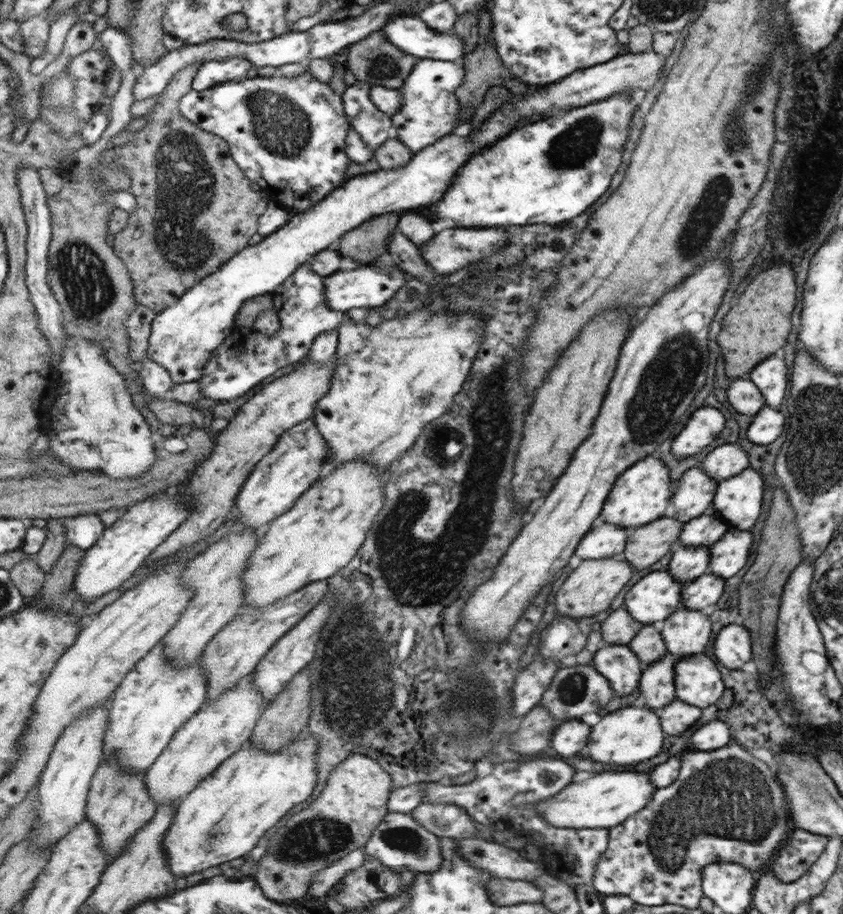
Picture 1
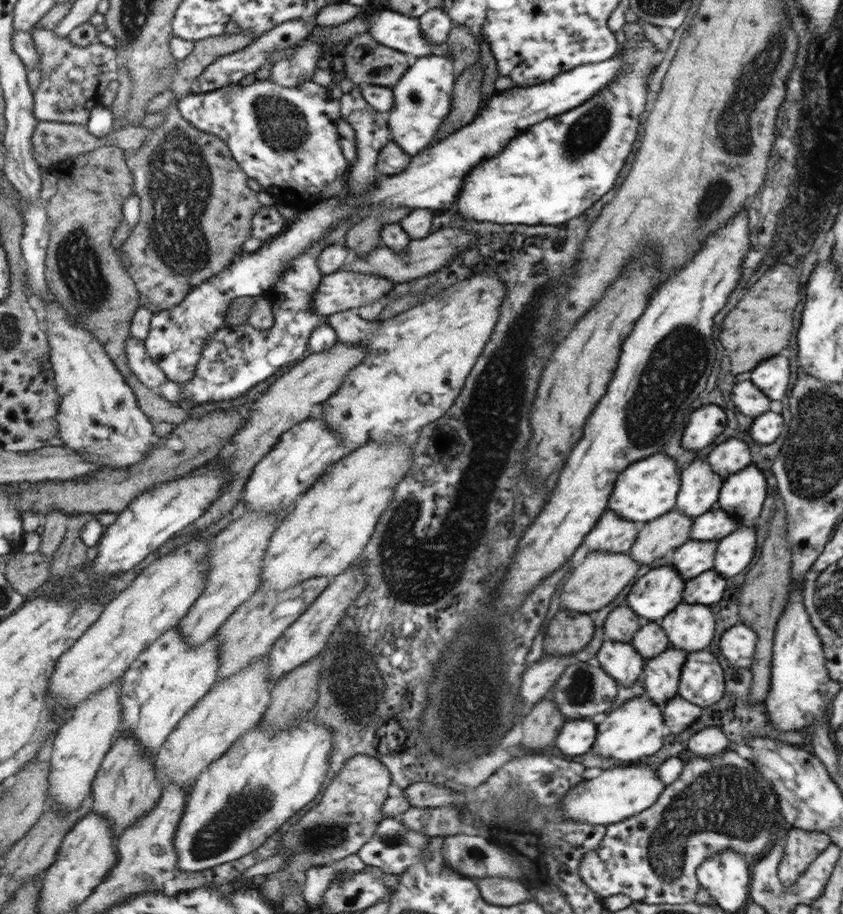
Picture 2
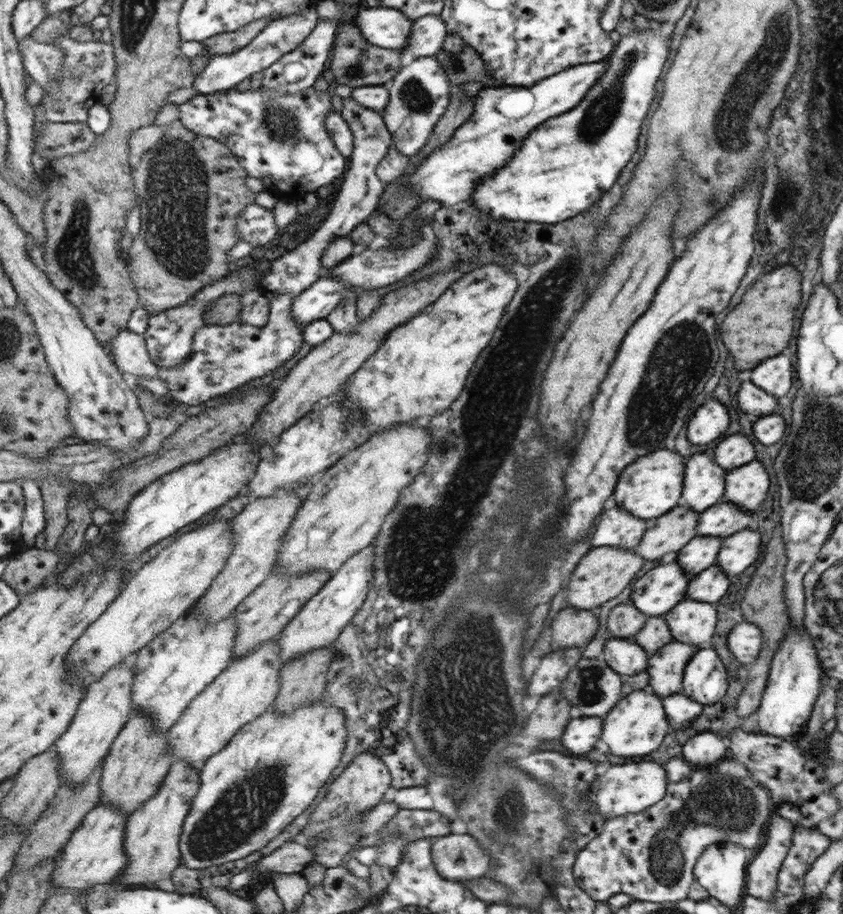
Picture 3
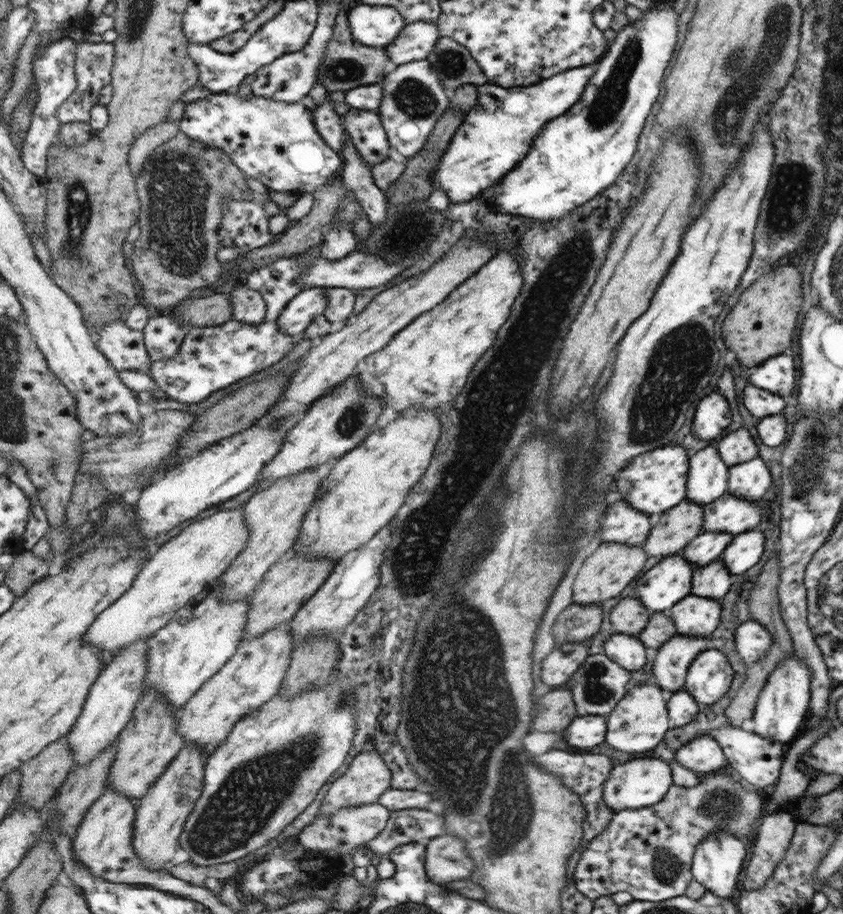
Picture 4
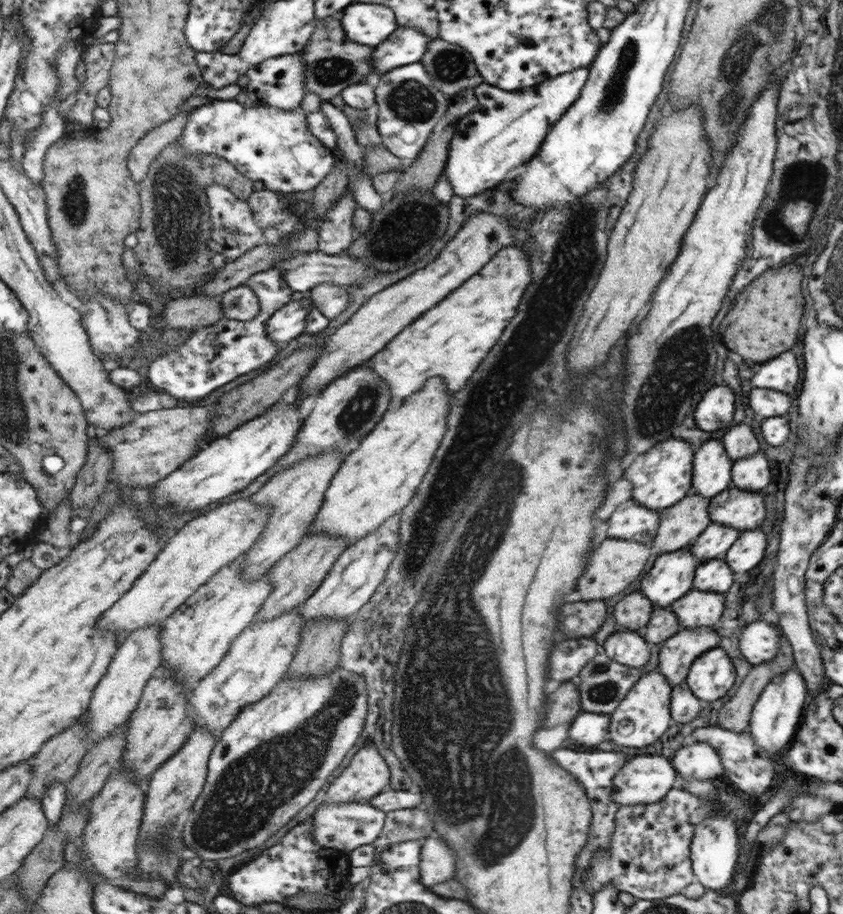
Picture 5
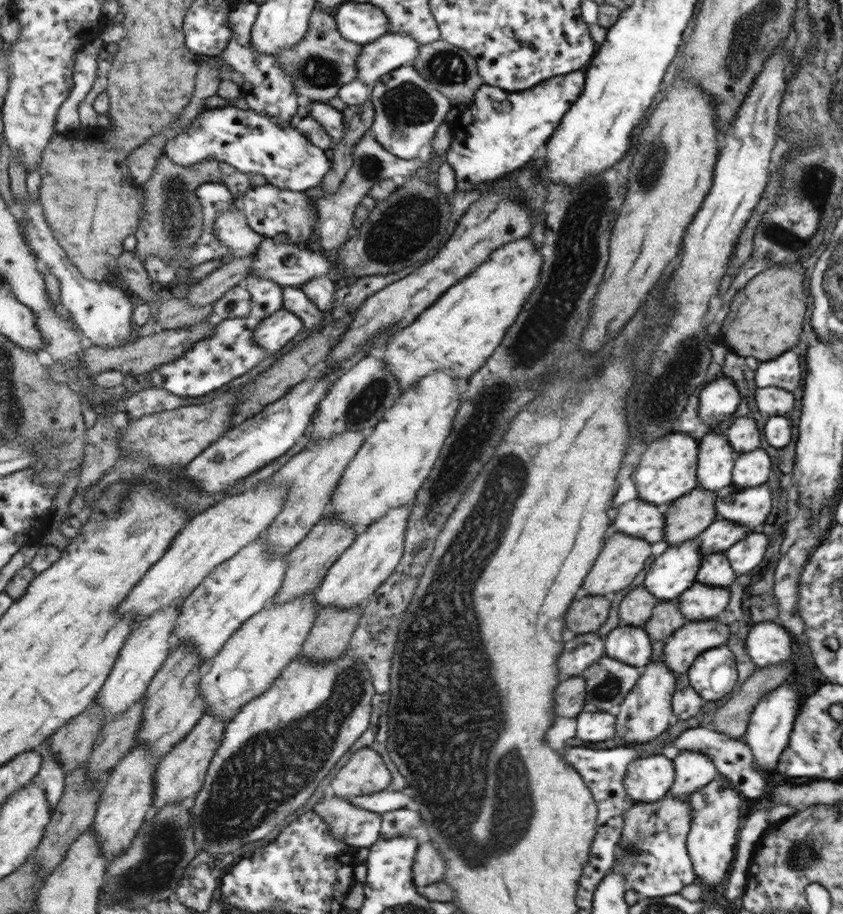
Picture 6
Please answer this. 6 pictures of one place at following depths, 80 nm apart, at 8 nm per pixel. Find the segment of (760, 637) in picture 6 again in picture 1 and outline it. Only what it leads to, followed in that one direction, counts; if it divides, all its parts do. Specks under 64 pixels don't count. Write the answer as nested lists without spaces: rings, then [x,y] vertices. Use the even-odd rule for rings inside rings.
[[[743,625],[724,626],[713,640],[716,659],[731,670],[740,669],[751,658],[754,639]]]

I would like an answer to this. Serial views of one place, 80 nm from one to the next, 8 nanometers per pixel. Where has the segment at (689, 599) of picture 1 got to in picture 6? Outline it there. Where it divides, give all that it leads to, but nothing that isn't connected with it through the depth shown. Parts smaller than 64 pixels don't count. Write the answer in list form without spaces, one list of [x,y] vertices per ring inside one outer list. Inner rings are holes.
[[[721,553],[708,554],[703,558],[700,571],[697,572],[697,584],[728,588],[736,578],[727,557]]]

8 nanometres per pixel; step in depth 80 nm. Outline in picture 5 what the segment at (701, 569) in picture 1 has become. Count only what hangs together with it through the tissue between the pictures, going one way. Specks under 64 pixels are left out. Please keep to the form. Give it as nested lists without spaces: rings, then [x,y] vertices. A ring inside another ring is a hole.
[[[710,522],[691,542],[689,548],[691,548],[692,555],[696,556],[697,560],[702,560],[702,563],[706,560],[721,558],[737,540],[739,533],[734,528]]]

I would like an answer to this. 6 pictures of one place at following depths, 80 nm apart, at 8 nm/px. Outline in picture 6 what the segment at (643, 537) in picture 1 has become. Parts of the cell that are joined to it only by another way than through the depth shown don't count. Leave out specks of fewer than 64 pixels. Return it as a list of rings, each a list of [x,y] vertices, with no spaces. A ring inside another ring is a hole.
[[[696,488],[669,503],[664,516],[667,546],[696,539],[717,518],[717,492]]]

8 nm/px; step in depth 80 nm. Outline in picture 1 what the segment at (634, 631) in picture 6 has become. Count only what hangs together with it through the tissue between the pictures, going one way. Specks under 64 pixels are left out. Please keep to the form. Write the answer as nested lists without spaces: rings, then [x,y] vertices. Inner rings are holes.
[[[606,645],[592,656],[593,668],[609,681],[613,696],[625,696],[637,688],[641,664],[627,645]]]

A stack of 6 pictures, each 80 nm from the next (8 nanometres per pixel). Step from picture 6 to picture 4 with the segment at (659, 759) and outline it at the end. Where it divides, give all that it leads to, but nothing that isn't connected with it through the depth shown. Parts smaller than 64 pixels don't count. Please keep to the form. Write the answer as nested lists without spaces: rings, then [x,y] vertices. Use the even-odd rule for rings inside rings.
[[[641,758],[631,760],[625,764],[615,765],[610,770],[609,778],[606,779],[603,788],[602,799],[613,812],[622,810],[635,810],[648,807],[659,802],[672,785],[672,776],[669,763],[657,758]]]

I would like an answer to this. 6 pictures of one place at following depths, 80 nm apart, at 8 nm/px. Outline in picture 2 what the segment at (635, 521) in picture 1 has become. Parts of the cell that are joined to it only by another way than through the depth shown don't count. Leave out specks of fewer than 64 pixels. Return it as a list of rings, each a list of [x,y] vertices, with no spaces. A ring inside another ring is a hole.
[[[662,451],[636,460],[635,463],[628,464],[616,479],[609,508],[613,508],[611,511],[625,520],[640,524],[657,519],[673,508],[675,494],[679,491],[679,477],[675,461]]]

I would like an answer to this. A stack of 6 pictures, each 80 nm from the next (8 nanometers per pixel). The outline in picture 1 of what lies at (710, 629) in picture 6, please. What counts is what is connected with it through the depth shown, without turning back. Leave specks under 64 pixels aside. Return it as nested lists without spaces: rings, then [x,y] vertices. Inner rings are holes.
[[[666,654],[661,660],[644,667],[641,675],[639,694],[640,705],[643,708],[661,708],[669,704],[675,694],[675,664],[679,657]]]

